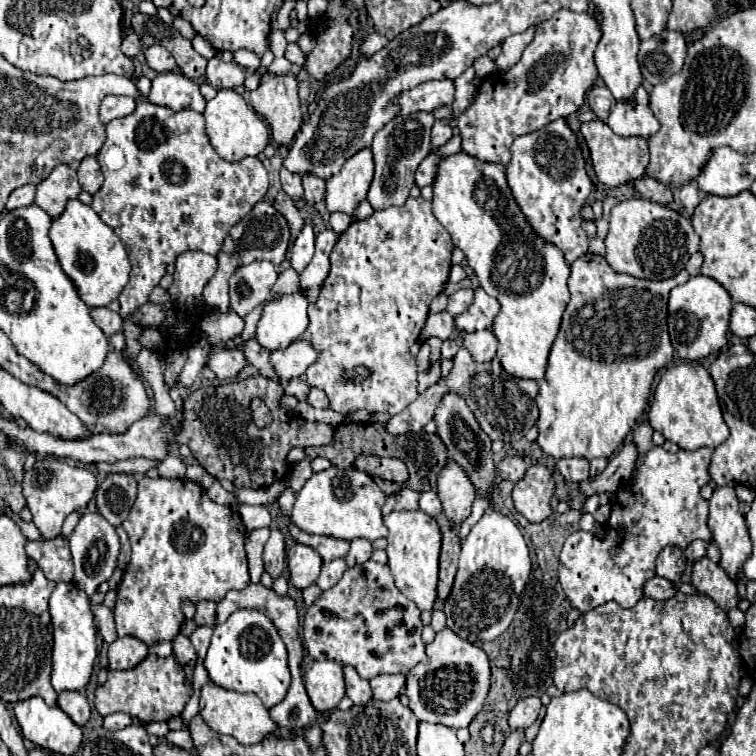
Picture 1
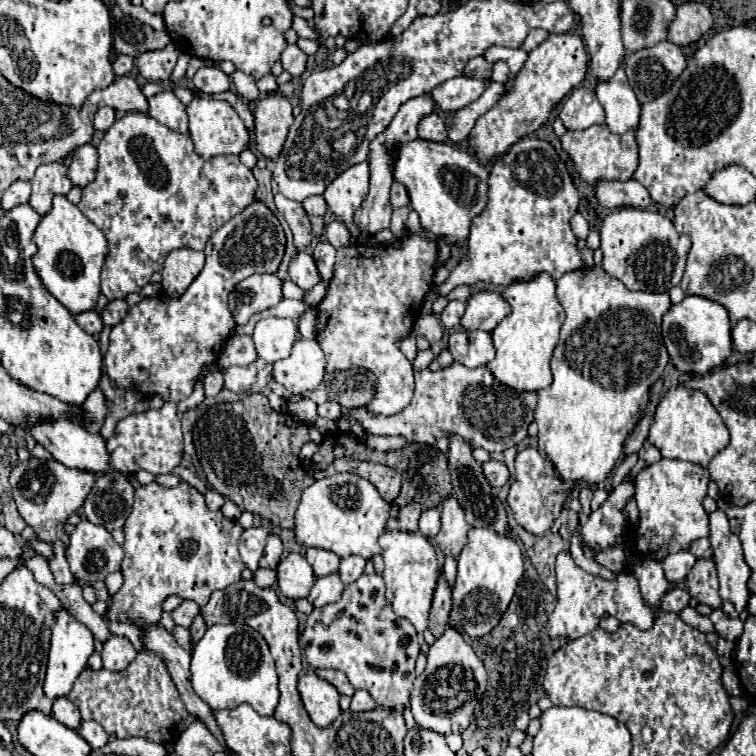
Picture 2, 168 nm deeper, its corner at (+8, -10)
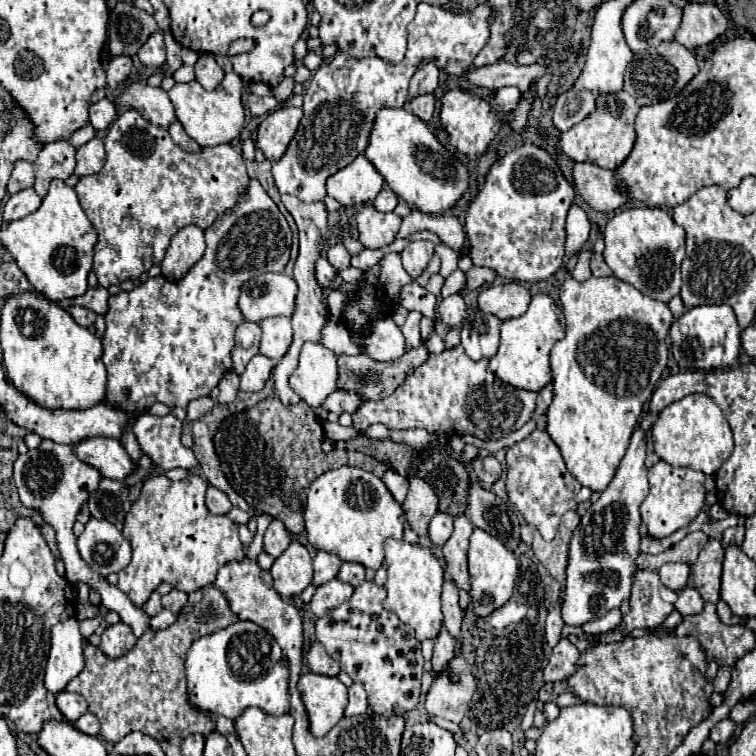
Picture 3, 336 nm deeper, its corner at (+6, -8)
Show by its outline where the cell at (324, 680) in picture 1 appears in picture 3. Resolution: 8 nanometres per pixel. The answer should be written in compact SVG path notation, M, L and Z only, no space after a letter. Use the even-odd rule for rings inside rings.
M306 673L298 679L298 693L306 707L310 733L324 737L342 717L348 703L346 685L338 677Z

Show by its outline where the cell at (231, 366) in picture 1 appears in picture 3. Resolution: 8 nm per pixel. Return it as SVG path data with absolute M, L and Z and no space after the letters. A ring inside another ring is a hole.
M254 355L254 359L250 359L246 371L240 375L240 391L262 391L266 381L270 379L274 369L274 361L264 357L264 355Z

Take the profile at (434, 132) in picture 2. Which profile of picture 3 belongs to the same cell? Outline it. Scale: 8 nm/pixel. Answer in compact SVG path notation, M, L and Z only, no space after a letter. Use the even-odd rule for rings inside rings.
M424 93L424 95L414 97L408 107L410 107L410 111L412 111L414 115L418 115L422 121L430 121L430 119L432 119L432 113L434 113L434 103L436 103L434 95Z

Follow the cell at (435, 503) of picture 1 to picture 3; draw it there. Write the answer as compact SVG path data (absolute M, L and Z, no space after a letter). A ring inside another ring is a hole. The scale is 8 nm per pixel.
M436 513L430 521L430 531L428 537L432 539L434 545L444 545L450 539L450 533L454 529L454 517L448 513Z

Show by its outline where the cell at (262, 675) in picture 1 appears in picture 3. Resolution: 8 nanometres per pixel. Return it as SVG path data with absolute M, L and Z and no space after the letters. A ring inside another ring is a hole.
M238 621L194 641L186 653L184 671L188 697L204 711L222 713L230 719L238 719L248 707L258 707L274 717L290 711L288 661L274 637L252 621Z

